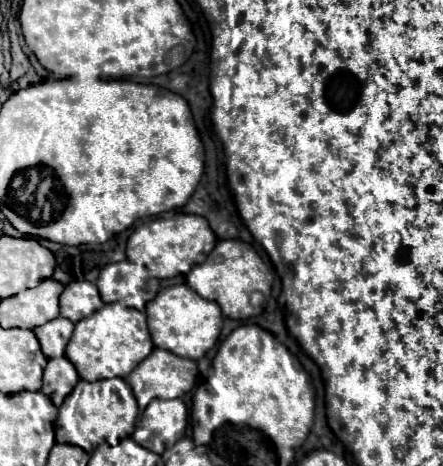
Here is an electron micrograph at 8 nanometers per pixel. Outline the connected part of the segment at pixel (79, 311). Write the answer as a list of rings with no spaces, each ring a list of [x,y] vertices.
[[[87,280],[71,282],[65,286],[65,290],[59,298],[59,308],[61,308],[63,318],[69,318],[71,322],[79,322],[81,318],[103,308],[103,300],[101,300],[95,284],[91,284]]]

